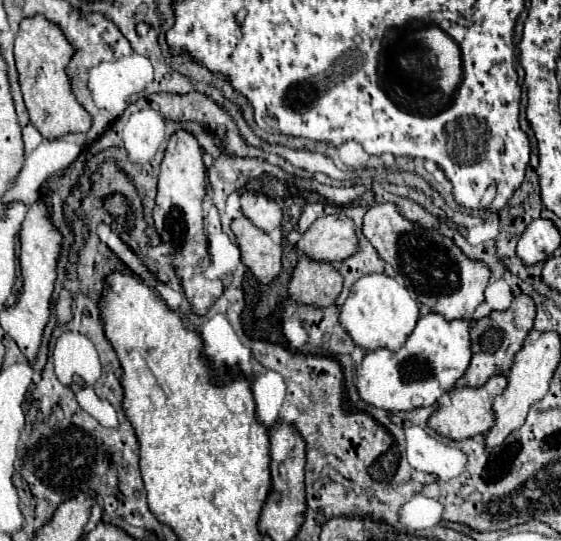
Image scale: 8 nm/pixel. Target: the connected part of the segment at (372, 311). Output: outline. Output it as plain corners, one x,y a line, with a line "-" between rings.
367,274
359,278
345,304
341,306
341,326
349,332
355,344
359,344
365,350
375,350
375,348
389,348
397,350
407,336
413,332
415,324
419,318
419,302
411,298
409,290
399,284
395,278
387,274

